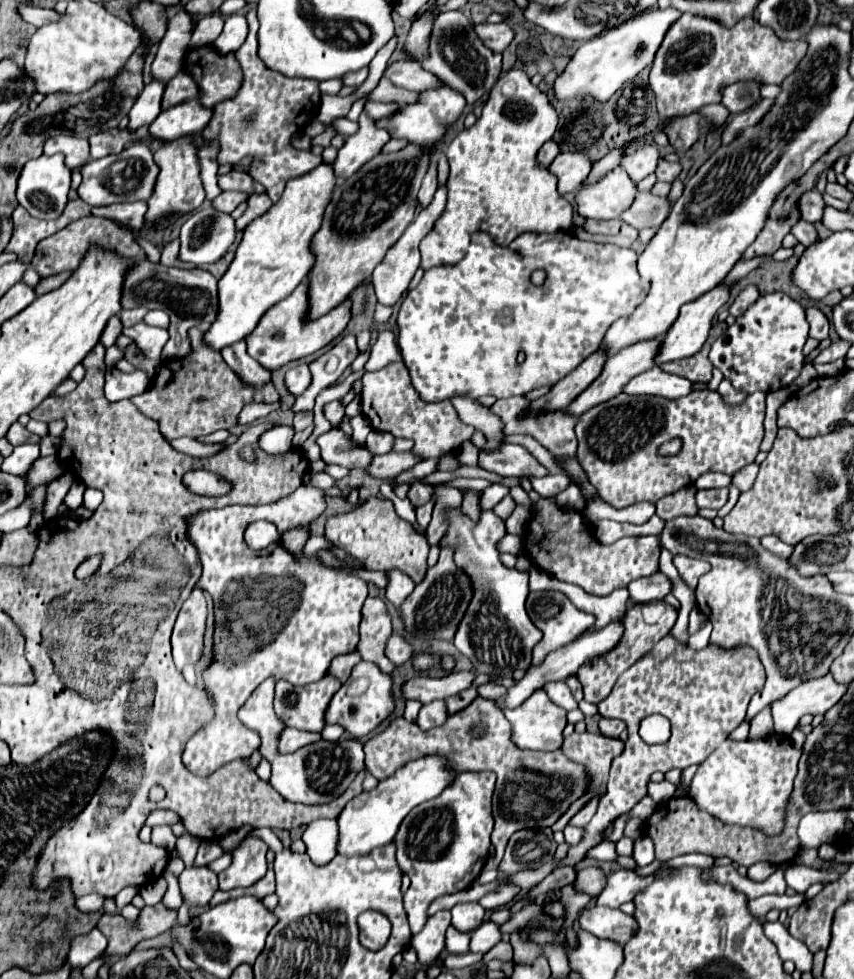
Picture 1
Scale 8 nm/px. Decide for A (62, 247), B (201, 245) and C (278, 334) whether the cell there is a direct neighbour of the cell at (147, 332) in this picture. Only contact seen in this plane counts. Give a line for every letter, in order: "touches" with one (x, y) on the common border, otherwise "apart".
A: apart
B: apart
C: apart

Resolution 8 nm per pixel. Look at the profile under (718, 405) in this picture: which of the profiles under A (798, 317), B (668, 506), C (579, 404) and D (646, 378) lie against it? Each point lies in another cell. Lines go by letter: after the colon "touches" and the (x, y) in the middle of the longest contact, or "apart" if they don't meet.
A: touches (756, 391)
B: touches (673, 492)
C: touches (598, 404)
D: touches (657, 395)

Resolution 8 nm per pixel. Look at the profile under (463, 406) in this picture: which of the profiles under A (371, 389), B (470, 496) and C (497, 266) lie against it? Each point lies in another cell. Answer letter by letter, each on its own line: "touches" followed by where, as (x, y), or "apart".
A: touches (459, 417)
B: apart
C: touches (462, 395)

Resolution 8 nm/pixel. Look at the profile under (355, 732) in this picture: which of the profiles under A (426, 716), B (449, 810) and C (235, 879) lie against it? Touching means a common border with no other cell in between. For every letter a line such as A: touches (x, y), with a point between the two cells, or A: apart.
A: apart
B: apart
C: apart

